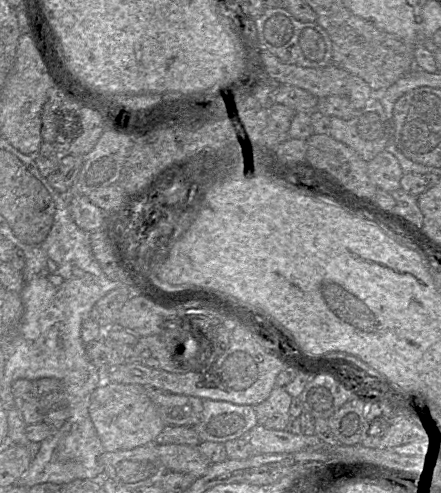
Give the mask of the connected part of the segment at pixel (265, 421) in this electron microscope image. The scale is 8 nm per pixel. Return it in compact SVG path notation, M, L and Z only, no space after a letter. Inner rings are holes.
M276 385L266 400L254 407L258 424L269 429L285 429L291 401L292 396L285 388Z

